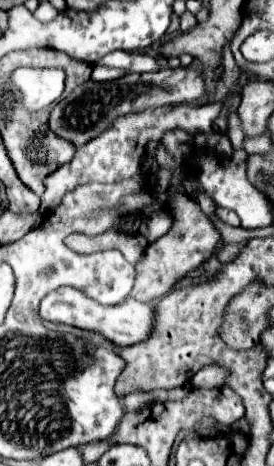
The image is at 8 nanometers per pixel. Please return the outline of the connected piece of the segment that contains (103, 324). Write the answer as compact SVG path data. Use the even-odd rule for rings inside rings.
M58 288L50 292L40 302L40 314L50 322L62 322L84 330L96 330L104 334L108 340L112 340L116 346L132 346L146 340L156 324L156 308L152 302L138 302L128 296L124 302L116 306L102 306L96 300L90 300L88 296L78 292L76 288Z

